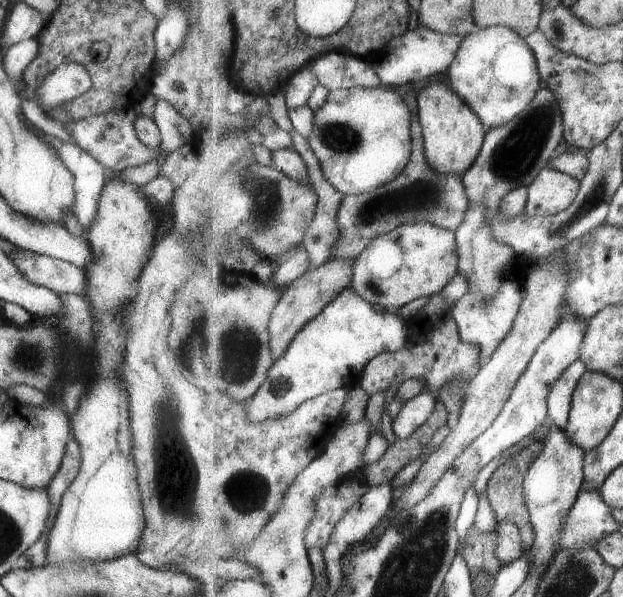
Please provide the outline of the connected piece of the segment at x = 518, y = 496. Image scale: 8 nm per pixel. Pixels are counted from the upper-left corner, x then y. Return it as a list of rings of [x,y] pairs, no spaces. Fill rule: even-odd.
[[[537,441],[525,447],[517,456],[507,459],[495,472],[491,478],[486,478],[486,486],[488,490],[488,499],[495,511],[497,520],[500,523],[515,523],[522,532],[524,550],[529,552],[535,540],[534,524],[531,522],[530,510],[526,503],[525,480],[528,470],[535,460],[541,456],[543,452],[543,443]]]

